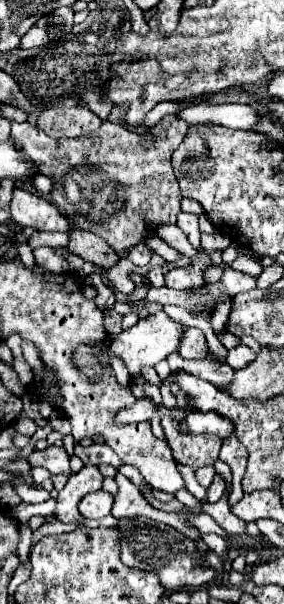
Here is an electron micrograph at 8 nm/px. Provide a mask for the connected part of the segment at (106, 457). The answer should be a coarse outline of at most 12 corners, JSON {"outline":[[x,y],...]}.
{"outline":[[76,445],[74,455],[84,465],[109,464],[120,459],[108,445]]}

